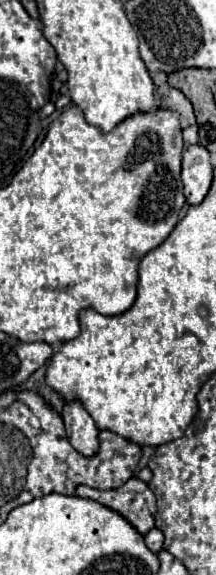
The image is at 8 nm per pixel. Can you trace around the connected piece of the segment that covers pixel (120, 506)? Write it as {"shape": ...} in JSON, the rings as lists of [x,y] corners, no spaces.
{"shape":[[[131,477],[125,485],[109,491],[95,491],[87,485],[77,485],[75,495],[95,499],[101,505],[123,515],[141,535],[145,535],[151,527],[155,527],[155,495],[147,483],[137,477]]]}

